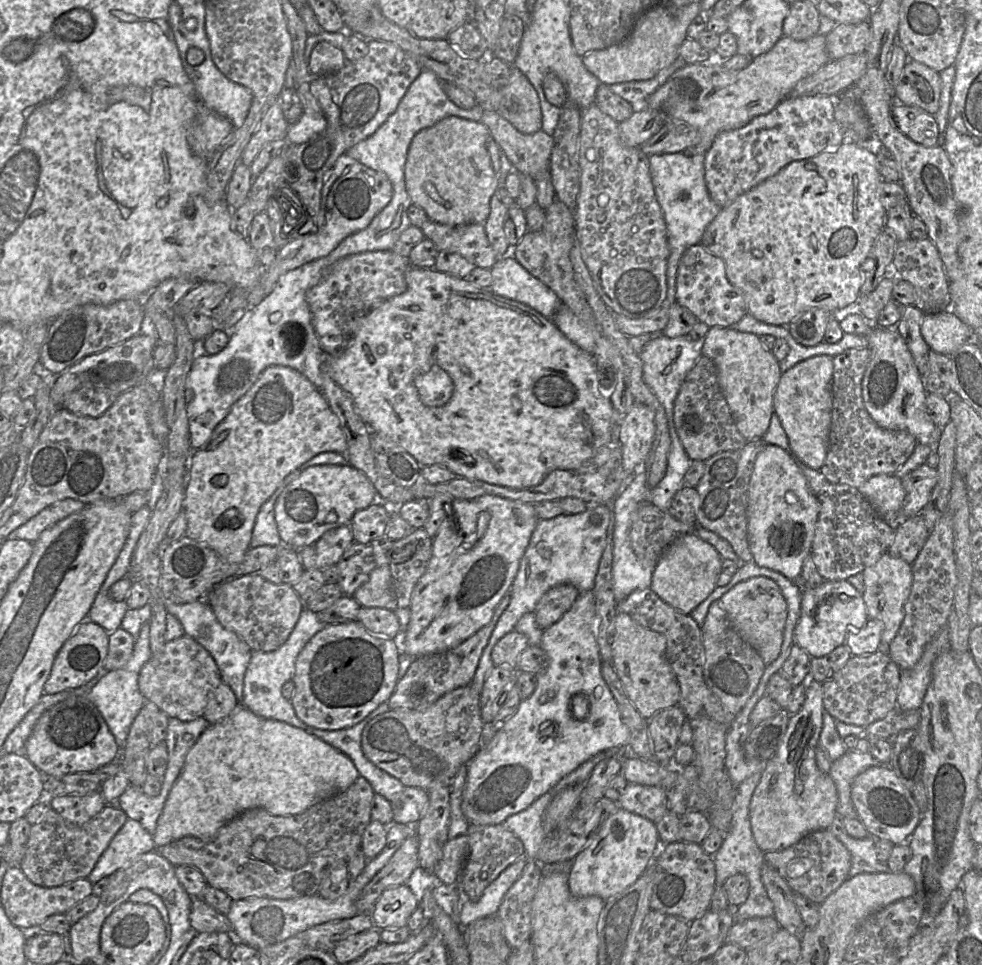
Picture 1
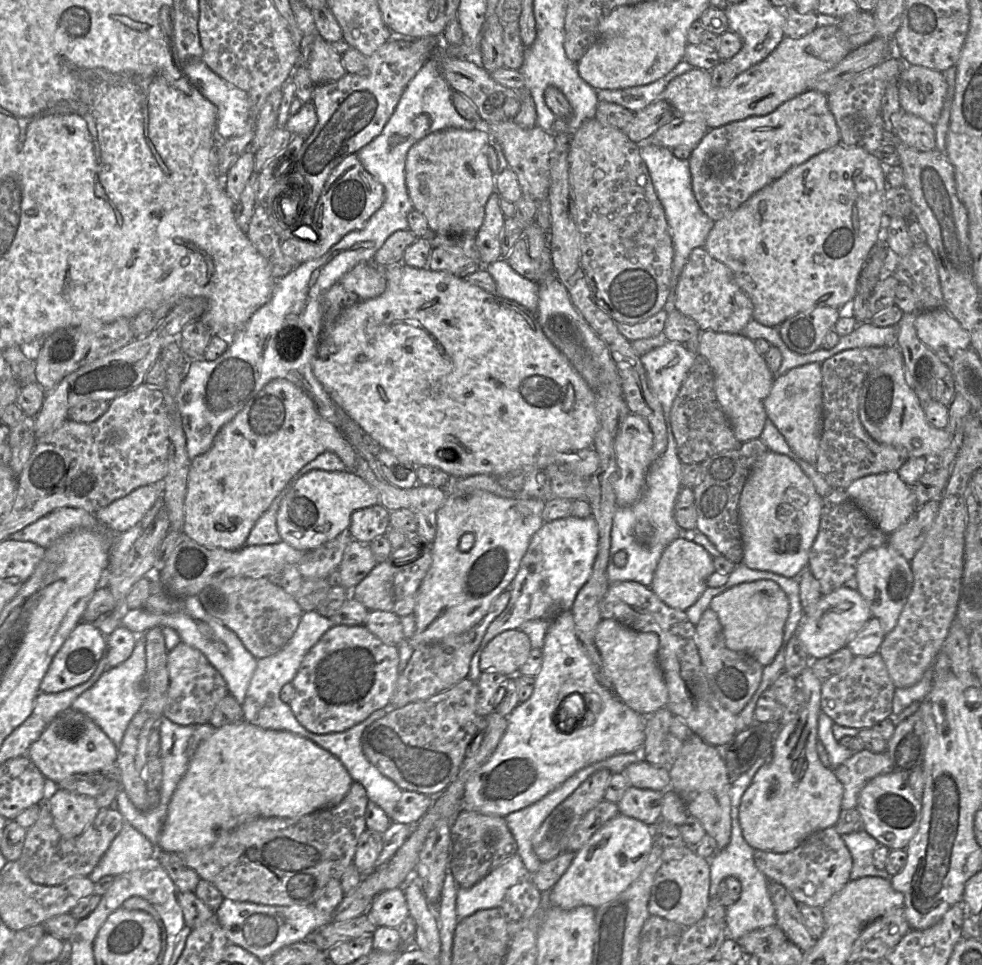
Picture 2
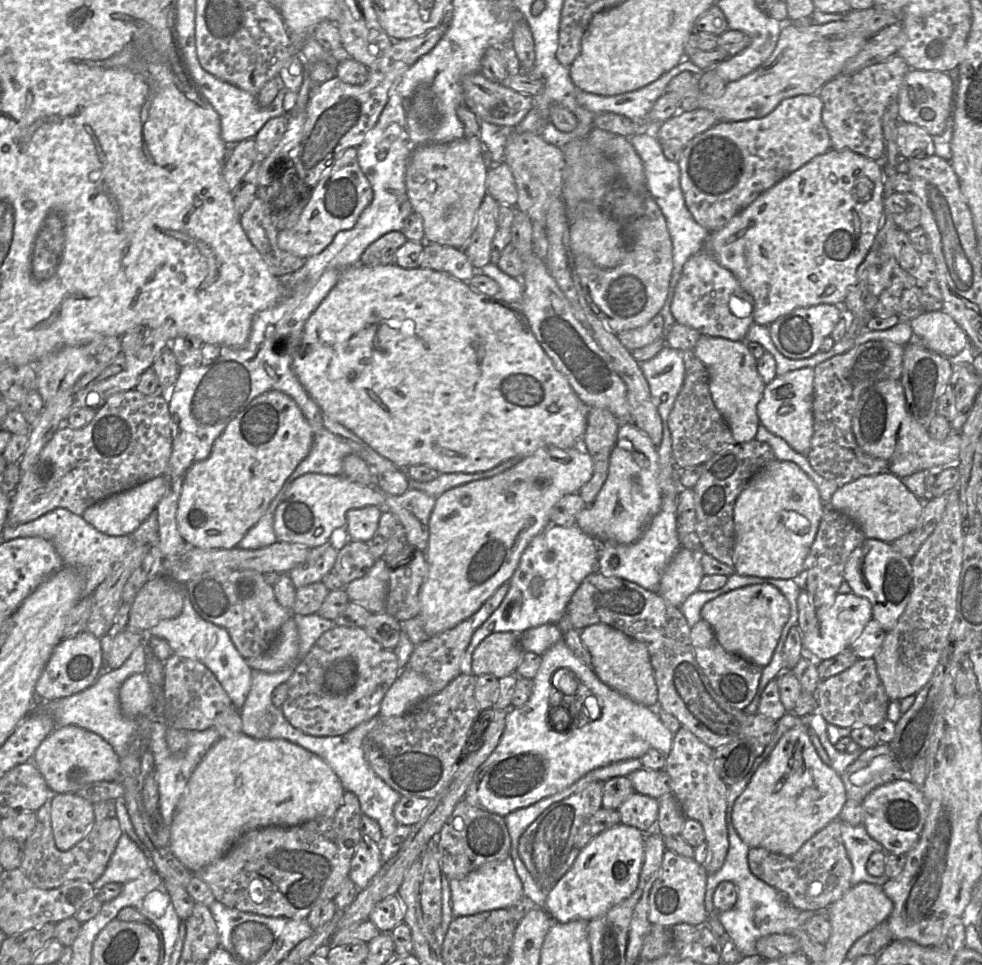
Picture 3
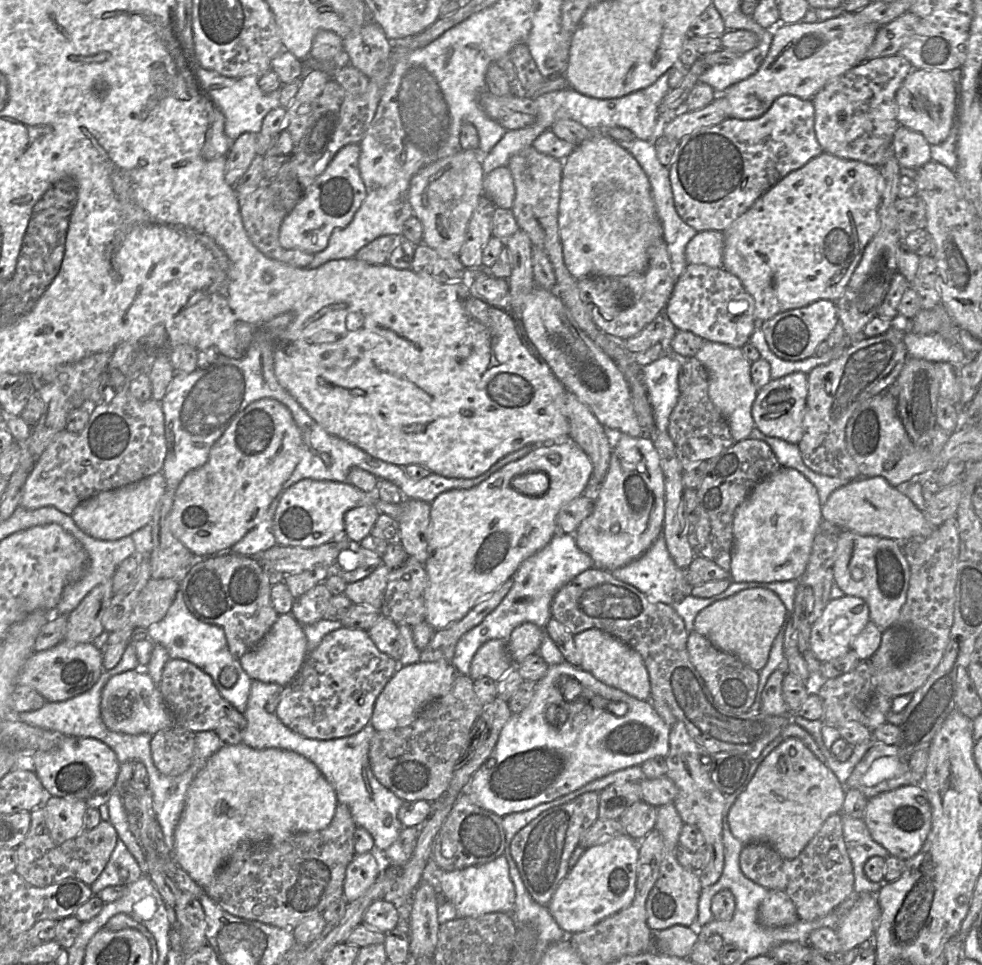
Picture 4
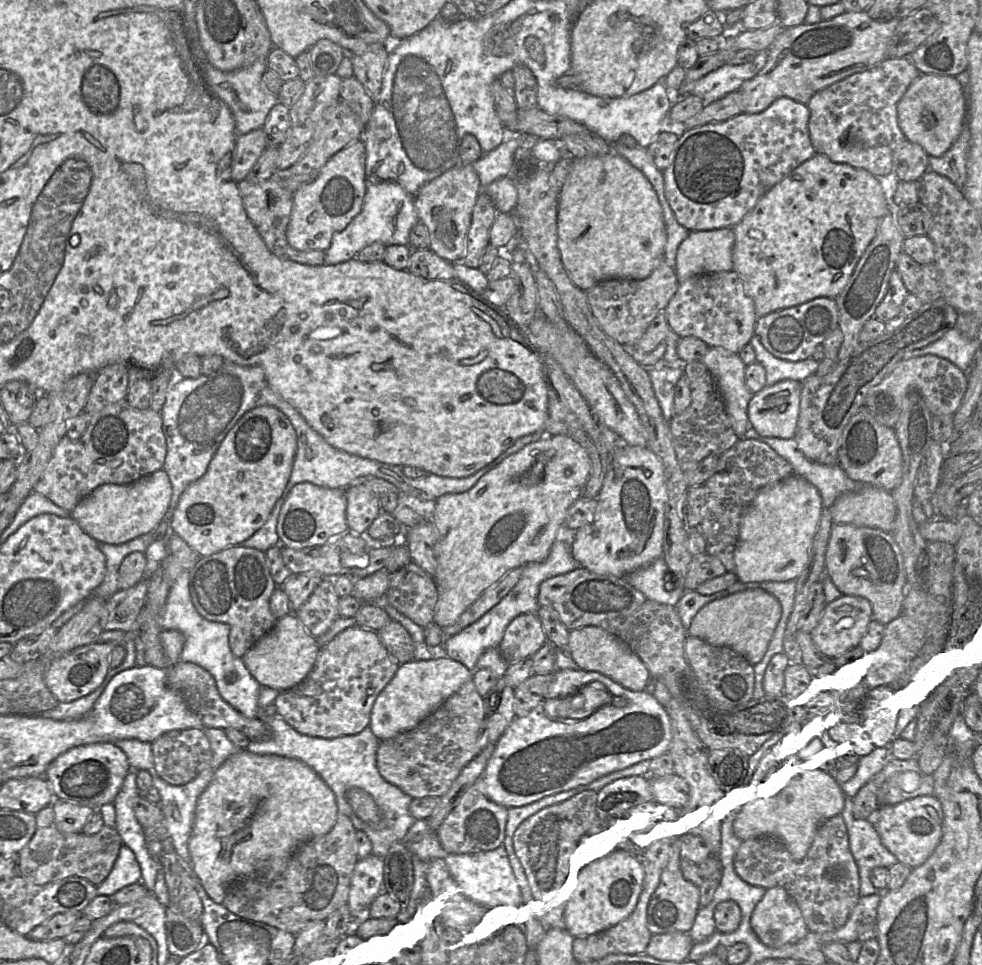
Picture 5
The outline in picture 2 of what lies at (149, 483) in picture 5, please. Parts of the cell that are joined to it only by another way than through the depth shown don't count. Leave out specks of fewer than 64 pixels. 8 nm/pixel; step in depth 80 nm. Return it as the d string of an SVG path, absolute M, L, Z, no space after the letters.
M162 482L141 486L97 510L95 516L111 533L122 533L140 524L144 515L162 495Z

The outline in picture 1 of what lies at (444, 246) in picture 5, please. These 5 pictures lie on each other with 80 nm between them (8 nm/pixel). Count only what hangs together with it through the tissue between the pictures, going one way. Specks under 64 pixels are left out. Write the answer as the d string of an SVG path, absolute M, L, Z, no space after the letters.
M448 116L414 136L405 164L405 186L412 203L422 208L428 219L449 226L484 224L489 215L491 197L498 188L498 177L488 152L490 139L491 134L481 121L457 116Z

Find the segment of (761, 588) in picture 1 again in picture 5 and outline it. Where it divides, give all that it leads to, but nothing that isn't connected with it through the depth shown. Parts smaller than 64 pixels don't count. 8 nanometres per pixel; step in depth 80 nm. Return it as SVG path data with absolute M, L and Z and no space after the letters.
M762 589L745 590L704 606L693 618L687 634L712 646L732 649L754 668L766 654L780 617L781 607L775 597Z

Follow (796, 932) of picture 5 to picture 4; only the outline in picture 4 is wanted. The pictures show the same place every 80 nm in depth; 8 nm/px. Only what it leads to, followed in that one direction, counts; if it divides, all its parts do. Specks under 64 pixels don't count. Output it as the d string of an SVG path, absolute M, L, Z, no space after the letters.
M768 890L758 908L759 923L766 927L784 927L797 920L796 908L789 896L780 890Z

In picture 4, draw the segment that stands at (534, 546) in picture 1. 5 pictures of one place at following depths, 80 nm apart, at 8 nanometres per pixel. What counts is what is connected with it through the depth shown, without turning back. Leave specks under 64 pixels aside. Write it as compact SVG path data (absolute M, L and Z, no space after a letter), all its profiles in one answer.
M558 532L544 548L521 563L512 577L511 589L499 605L459 639L451 661L457 674L469 674L471 661L485 642L492 639L507 641L512 631L526 622L544 628L552 618L551 603L557 591L592 567L592 559L577 546L574 535Z

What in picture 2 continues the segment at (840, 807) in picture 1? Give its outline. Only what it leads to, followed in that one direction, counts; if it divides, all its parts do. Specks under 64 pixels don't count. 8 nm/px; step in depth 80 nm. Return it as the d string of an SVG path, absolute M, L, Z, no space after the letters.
M866 748L854 753L832 770L844 788L841 802L841 808L844 810L856 808L861 790L871 779L894 771L887 750L883 753L873 753Z

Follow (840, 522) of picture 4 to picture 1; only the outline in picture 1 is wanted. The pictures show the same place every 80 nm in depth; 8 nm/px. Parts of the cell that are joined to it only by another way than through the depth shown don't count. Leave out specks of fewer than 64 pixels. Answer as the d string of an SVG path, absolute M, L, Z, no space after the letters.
M894 474L876 475L857 489L889 526L895 530L900 525L905 490L898 477Z

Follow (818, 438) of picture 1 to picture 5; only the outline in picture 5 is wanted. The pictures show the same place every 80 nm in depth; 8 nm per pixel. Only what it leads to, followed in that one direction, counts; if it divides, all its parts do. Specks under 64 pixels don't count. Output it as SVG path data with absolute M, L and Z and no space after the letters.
M782 380L752 394L747 407L750 427L760 436L790 439L796 432L801 382Z

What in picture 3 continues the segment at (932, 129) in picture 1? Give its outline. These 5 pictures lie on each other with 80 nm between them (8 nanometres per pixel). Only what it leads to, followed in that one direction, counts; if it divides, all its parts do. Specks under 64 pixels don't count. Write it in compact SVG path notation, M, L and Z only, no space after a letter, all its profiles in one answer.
M898 122L896 143L899 154L906 159L924 158L934 154L932 136L913 123Z

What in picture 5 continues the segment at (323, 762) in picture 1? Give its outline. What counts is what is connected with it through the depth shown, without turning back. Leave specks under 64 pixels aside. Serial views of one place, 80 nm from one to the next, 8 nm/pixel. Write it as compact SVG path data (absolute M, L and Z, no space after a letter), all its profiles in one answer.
M246 749L228 757L197 800L188 850L194 875L207 895L222 904L228 887L257 874L278 877L292 854L304 843L332 830L338 817L335 795L304 763L279 755L259 755Z

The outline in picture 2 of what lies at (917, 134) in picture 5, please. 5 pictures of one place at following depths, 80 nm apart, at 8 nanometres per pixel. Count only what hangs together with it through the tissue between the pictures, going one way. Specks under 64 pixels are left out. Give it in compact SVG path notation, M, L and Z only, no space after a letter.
M905 65L898 78L900 109L934 125L941 113L947 82L941 71Z

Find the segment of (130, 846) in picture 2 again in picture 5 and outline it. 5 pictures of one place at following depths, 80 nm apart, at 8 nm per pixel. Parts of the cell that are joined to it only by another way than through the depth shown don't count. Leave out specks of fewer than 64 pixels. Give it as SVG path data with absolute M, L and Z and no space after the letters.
M123 844L109 875L96 886L97 896L111 896L118 890L140 881L141 871L135 855Z

